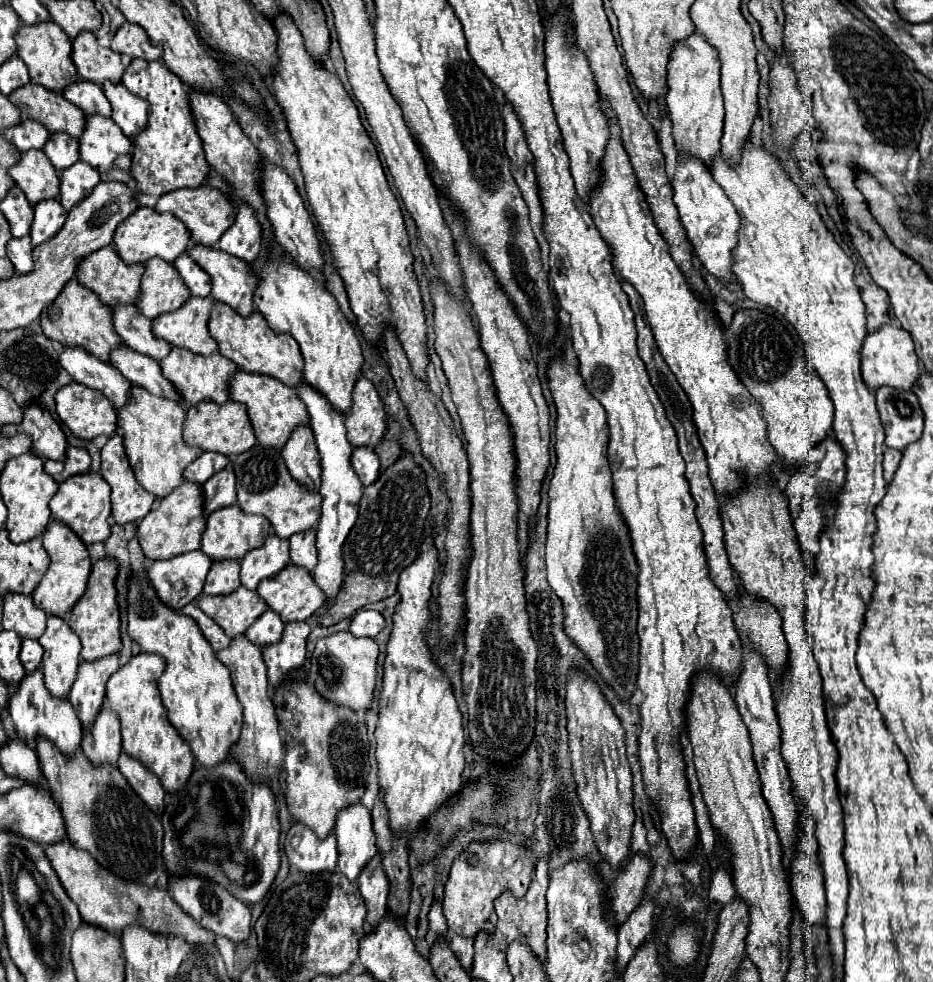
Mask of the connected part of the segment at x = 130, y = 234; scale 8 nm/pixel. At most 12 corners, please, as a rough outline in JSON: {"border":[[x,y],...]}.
{"border":[[137,208],[113,244],[125,264],[171,264],[189,246],[173,214]]}

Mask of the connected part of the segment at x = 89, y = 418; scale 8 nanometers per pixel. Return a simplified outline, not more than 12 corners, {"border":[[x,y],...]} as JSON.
{"border":[[71,382],[59,388],[57,416],[77,438],[109,436],[113,404]]}

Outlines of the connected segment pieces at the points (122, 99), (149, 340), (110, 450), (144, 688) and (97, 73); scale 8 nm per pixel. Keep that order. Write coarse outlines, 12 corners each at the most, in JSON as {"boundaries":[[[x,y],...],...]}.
{"boundaries":[[[103,84],[111,118],[133,138],[147,124],[145,100]],[[117,306],[113,328],[129,348],[163,360],[171,348],[133,306]],[[123,438],[101,450],[115,524],[141,520],[155,496],[129,466]],[[137,654],[107,682],[123,750],[165,792],[193,772],[167,720],[159,654]],[[79,32],[73,62],[83,80],[121,82],[125,66],[95,34]]]}

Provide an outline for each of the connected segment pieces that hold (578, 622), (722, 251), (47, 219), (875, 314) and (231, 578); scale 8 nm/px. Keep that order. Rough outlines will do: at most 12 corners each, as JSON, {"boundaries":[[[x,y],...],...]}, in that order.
{"boundaries":[[[555,360],[547,582],[563,630],[629,702],[637,562],[607,420]],[[697,158],[673,202],[701,266],[733,282],[739,214]],[[57,198],[35,204],[33,246],[53,238],[67,220]],[[865,284],[867,330],[889,320],[889,296],[877,284]],[[213,564],[205,596],[237,590],[239,564]]]}

